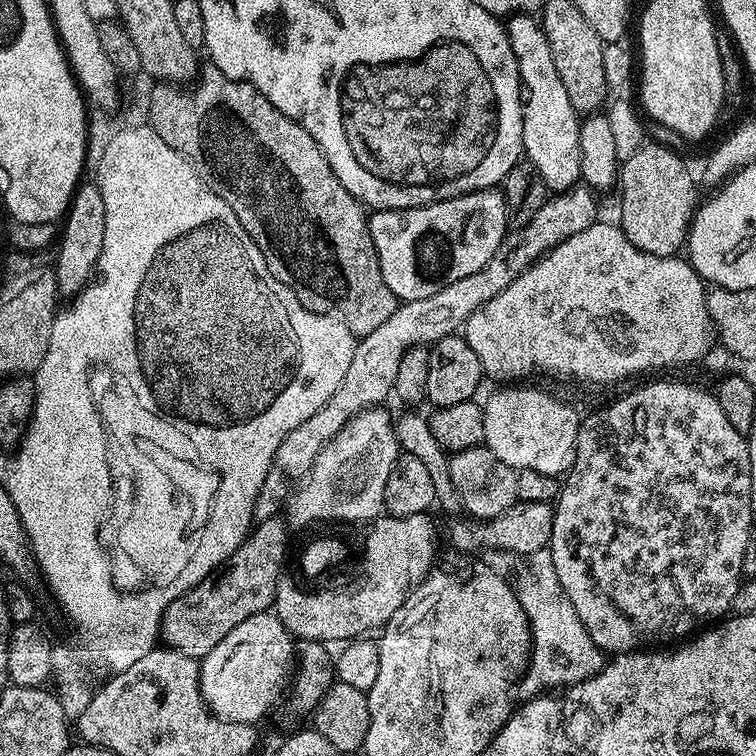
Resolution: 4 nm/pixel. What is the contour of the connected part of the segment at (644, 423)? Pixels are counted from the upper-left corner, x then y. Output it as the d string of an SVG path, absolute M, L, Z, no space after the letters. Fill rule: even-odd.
M656 380L653 384L644 384L618 397L613 404L590 413L588 417L585 415L579 421L573 464L563 477L560 495L554 501L552 533L546 551L552 555L554 574L565 598L574 606L594 646L598 646L605 654L635 652L649 646L668 646L699 633L705 626L729 615L744 576L742 554L746 554L746 542L754 539L752 484L754 477L750 474L750 450L745 433L730 426L726 414L722 414L722 406L718 406L715 395L709 389L707 392L704 388L683 384L680 380ZM616 532L620 532L620 564L616 564Z

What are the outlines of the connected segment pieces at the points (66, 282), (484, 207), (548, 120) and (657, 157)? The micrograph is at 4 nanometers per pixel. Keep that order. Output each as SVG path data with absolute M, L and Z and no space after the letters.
M81 183L72 195L72 203L68 205L66 215L62 220L62 231L58 236L58 247L56 252L56 264L54 271L56 274L56 286L61 297L75 298L79 296L82 289L87 288L96 272L96 263L102 254L102 238L106 234L106 205L102 203L102 190L99 183Z
M483 188L481 192L451 196L449 200L436 200L420 208L376 210L369 215L368 225L370 238L374 238L374 250L378 254L378 266L382 266L382 278L400 302L427 298L458 278L483 270L494 250L498 249L498 244L510 231L504 194L496 188Z
M513 14L507 17L506 27L514 58L518 62L520 82L526 93L524 105L524 150L527 163L544 179L549 193L564 192L581 183L580 137L581 117L570 106L566 86L554 66L554 54L550 54L550 42L546 42L540 21L532 14Z
M648 142L621 163L619 188L618 227L624 231L626 238L630 238L630 242L646 254L677 255L685 247L688 225L692 223L692 213L698 207L696 184L692 181L687 166L670 149Z

